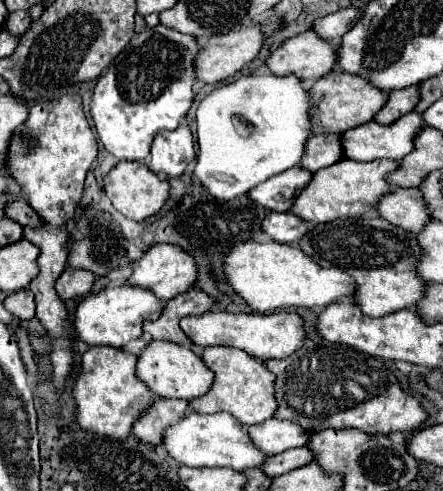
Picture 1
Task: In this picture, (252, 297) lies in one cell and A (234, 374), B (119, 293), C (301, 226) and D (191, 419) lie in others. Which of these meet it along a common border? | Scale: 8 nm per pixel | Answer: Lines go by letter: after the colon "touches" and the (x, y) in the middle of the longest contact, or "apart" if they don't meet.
A: apart
B: apart
C: touches (282, 242)
D: apart

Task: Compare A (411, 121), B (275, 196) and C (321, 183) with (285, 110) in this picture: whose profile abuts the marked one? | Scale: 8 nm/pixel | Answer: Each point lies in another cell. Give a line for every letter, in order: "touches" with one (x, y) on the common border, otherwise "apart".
A: apart
B: touches (272, 176)
C: apart

